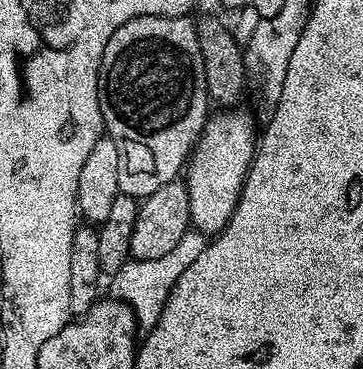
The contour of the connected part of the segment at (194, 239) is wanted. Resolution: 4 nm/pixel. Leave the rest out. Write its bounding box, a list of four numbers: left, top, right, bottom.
[114,231,208,330]

